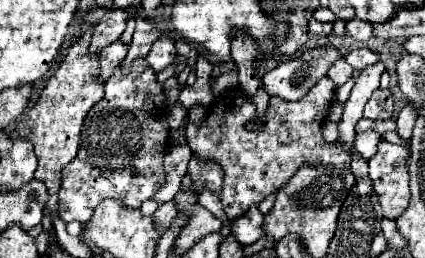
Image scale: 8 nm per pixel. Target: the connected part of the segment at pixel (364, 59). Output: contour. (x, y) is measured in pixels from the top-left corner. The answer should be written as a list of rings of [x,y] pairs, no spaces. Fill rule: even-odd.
[[[366,47],[354,49],[354,51],[350,51],[346,55],[346,61],[352,65],[354,71],[362,71],[364,67],[370,67],[372,63],[376,63],[378,59],[380,59],[380,55],[374,53],[374,51],[370,51],[370,49],[366,49]]]

